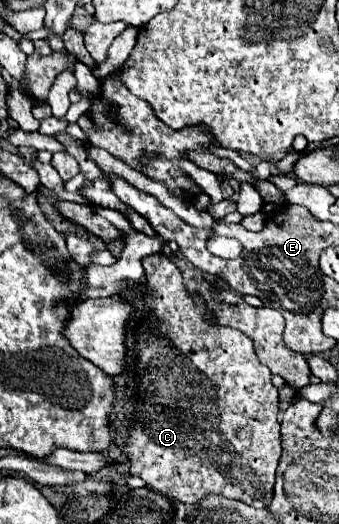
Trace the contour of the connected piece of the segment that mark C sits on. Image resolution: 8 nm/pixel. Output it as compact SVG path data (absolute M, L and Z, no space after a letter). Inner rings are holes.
M151 254L143 258L143 268L147 276L147 288L149 292L143 296L145 304L153 310L149 316L145 316L143 324L137 328L137 382L139 382L139 394L135 402L135 426L129 430L129 440L125 444L125 454L131 462L131 476L139 476L151 490L157 490L161 494L167 494L179 502L193 504L199 502L205 494L221 494L225 498L241 500L245 504L251 504L253 508L267 508L267 502L273 500L273 484L275 484L275 470L281 458L281 434L279 434L279 420L277 420L277 404L279 394L277 388L271 384L271 372L267 366L259 364L255 358L253 342L239 330L217 326L211 322L205 322L207 308L203 306L201 298L195 298L187 294L183 286L183 278L179 268L163 254Z

